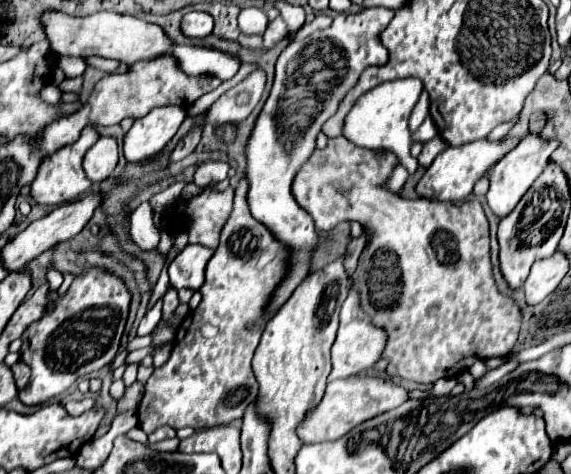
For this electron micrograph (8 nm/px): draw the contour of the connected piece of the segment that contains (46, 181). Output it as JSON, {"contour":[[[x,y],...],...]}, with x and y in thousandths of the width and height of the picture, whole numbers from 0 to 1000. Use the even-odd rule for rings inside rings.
{"contour":[[[151,268],[151,276],[144,276],[137,302],[112,310],[109,319],[98,319],[95,327],[88,327],[88,335],[81,335],[81,344],[74,344],[74,352],[67,357],[67,373],[56,386],[56,416],[74,428],[74,432],[109,432],[119,424],[133,424],[144,407],[151,407],[158,399],[158,382],[147,369],[144,357],[144,331],[151,327],[151,319],[172,297],[172,281],[165,268]]]}

